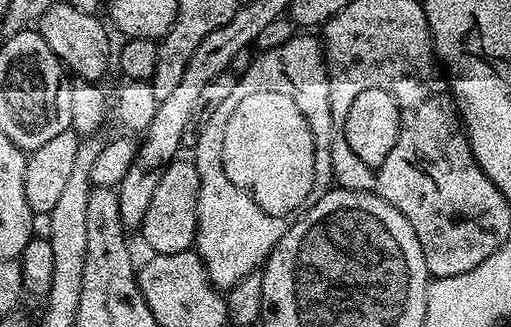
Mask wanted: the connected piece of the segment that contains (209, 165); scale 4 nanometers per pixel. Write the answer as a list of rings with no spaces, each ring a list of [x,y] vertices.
[[[292,35],[288,41],[277,47],[260,52],[252,65],[236,80],[229,99],[213,111],[209,123],[199,136],[199,142],[193,146],[193,160],[199,176],[199,199],[197,201],[197,232],[194,248],[203,260],[203,266],[211,284],[220,291],[233,288],[245,275],[256,272],[266,262],[273,247],[289,231],[289,227],[281,227],[273,215],[265,215],[265,211],[253,201],[253,197],[229,179],[225,163],[221,159],[221,139],[227,117],[233,107],[251,91],[285,91],[291,93],[291,101],[295,101],[297,119],[311,119],[311,129],[315,133],[317,147],[317,165],[325,171],[325,179],[333,179],[331,175],[331,108],[329,107],[329,79],[327,63],[323,55],[320,38],[299,37]]]

